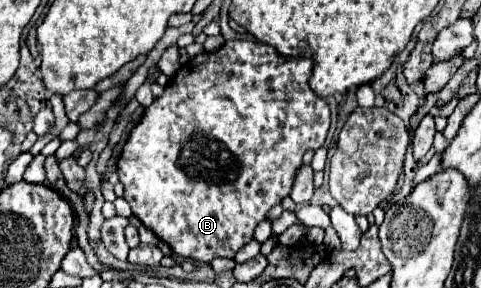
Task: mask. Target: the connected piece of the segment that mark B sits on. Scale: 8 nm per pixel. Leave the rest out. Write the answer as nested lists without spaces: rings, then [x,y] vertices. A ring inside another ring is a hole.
[[[230,40],[230,42],[226,42],[222,48],[218,48],[216,52],[202,52],[202,54],[194,56],[188,64],[184,64],[184,66],[176,72],[174,80],[168,82],[168,86],[164,88],[164,94],[162,94],[160,98],[156,98],[156,100],[146,108],[146,112],[142,114],[142,120],[132,128],[132,132],[130,132],[130,136],[128,136],[128,140],[126,140],[126,144],[122,146],[122,154],[120,154],[118,162],[116,162],[116,166],[118,166],[118,178],[120,178],[120,182],[124,184],[124,200],[130,204],[134,216],[136,216],[148,230],[152,230],[162,242],[166,242],[166,244],[172,248],[172,254],[174,254],[174,256],[178,256],[178,258],[182,256],[182,258],[188,258],[188,260],[198,260],[198,262],[204,262],[204,264],[210,264],[214,258],[232,258],[232,256],[234,256],[246,242],[252,240],[254,228],[256,228],[258,222],[262,222],[262,220],[266,218],[266,212],[268,212],[274,204],[280,204],[280,202],[290,194],[292,184],[294,184],[294,178],[296,178],[298,170],[302,168],[302,156],[306,154],[306,150],[318,150],[318,148],[322,148],[322,146],[324,146],[324,140],[326,140],[326,134],[328,134],[328,128],[330,128],[330,110],[328,110],[326,100],[324,100],[324,98],[318,98],[318,96],[310,90],[310,86],[308,86],[312,68],[314,68],[314,62],[312,62],[310,58],[294,58],[294,60],[286,60],[286,58],[278,56],[278,52],[276,52],[272,46],[268,46],[268,44],[262,44],[262,42],[250,42],[250,40]]]

